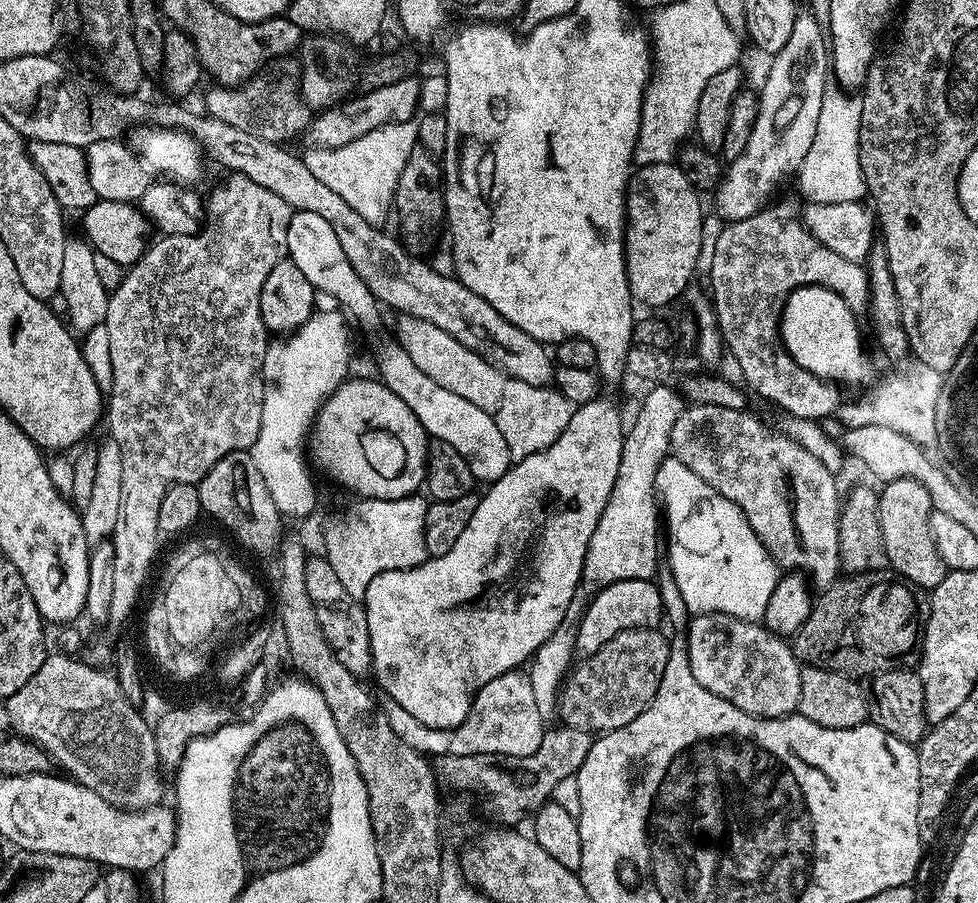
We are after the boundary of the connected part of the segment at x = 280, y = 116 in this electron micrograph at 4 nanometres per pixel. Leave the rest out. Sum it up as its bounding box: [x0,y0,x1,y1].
[203,76,314,145]

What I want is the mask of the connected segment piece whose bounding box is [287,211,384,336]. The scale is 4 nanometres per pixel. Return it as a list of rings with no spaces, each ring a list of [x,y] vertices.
[[[293,211],[292,221],[288,227],[287,259],[292,260],[294,266],[298,266],[298,270],[302,270],[302,274],[306,274],[306,282],[310,282],[310,286],[316,289],[317,293],[324,295],[325,292],[326,295],[333,296],[341,304],[339,307],[351,317],[354,324],[354,319],[356,319],[356,324],[362,331],[369,332],[372,336],[379,334],[380,327],[384,324],[384,316],[380,313],[382,305],[380,301],[376,300],[374,294],[367,289],[366,283],[363,282],[362,278],[355,273],[354,267],[346,258],[345,251],[342,250],[341,243],[337,235],[334,234],[332,226],[322,216],[308,212]]]

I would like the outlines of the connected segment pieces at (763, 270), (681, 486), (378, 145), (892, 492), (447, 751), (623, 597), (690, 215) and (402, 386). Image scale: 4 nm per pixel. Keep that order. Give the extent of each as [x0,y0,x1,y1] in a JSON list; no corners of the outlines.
[[708,204,868,422],[654,458,778,621],[301,118,419,226],[878,478,950,588],[378,670,546,758],[575,578,664,658],[624,163,706,308],[376,338,514,483]]

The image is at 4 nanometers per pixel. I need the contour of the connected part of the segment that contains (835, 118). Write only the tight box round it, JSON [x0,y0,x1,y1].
[798,86,868,204]

